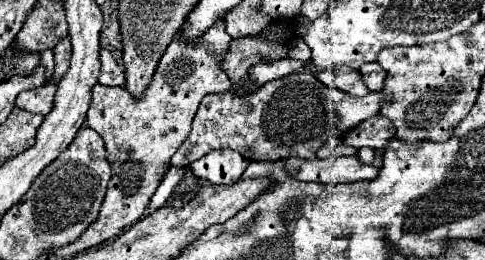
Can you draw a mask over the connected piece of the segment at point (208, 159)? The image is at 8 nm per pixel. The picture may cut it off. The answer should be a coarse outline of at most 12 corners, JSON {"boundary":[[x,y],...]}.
{"boundary":[[212,150],[190,166],[210,184],[234,184],[248,162],[234,150]]}

